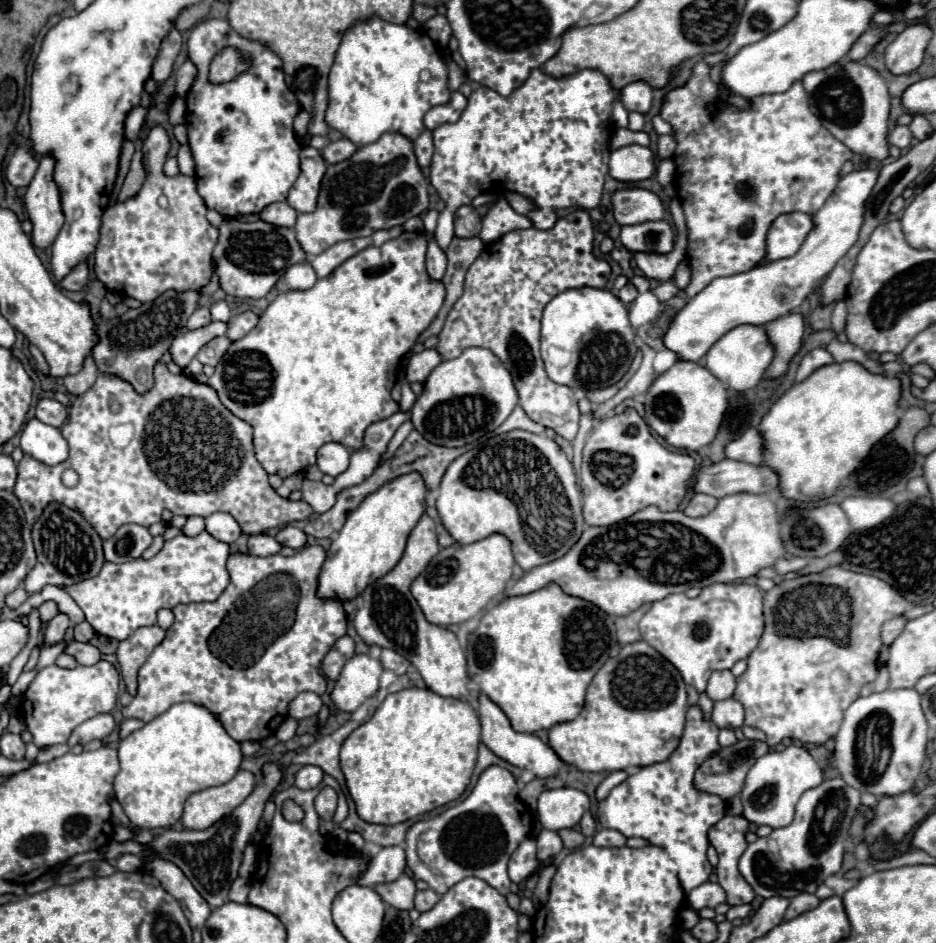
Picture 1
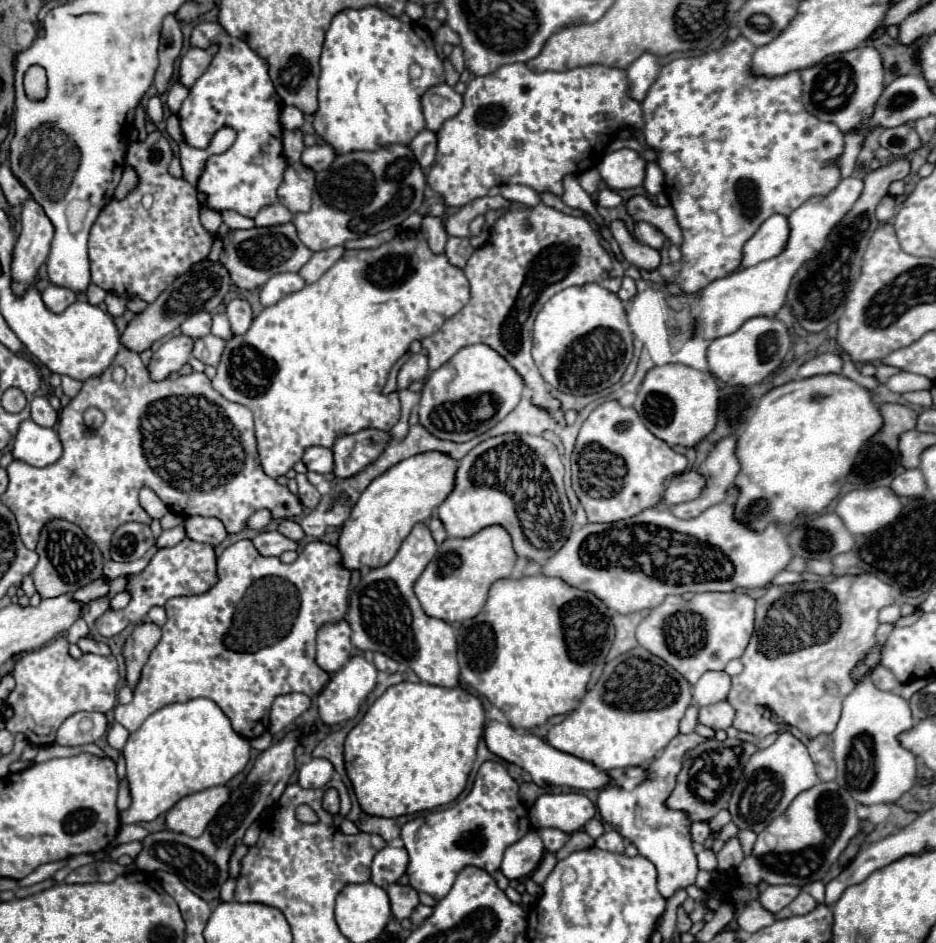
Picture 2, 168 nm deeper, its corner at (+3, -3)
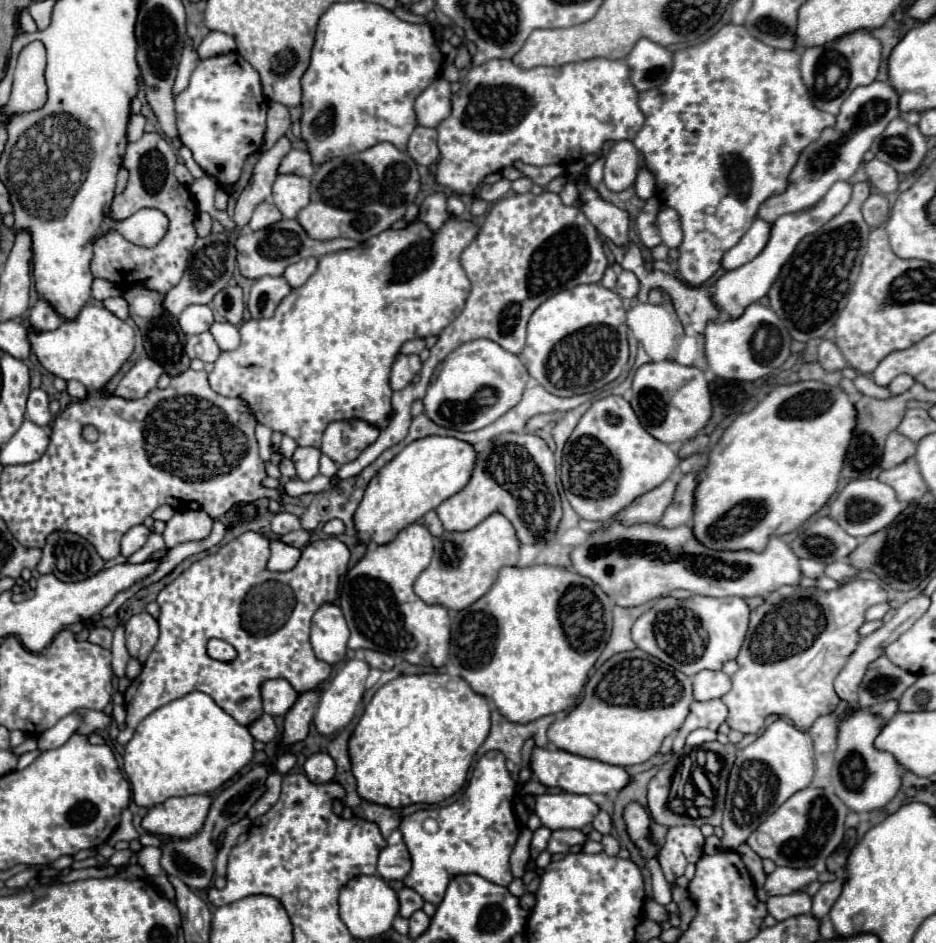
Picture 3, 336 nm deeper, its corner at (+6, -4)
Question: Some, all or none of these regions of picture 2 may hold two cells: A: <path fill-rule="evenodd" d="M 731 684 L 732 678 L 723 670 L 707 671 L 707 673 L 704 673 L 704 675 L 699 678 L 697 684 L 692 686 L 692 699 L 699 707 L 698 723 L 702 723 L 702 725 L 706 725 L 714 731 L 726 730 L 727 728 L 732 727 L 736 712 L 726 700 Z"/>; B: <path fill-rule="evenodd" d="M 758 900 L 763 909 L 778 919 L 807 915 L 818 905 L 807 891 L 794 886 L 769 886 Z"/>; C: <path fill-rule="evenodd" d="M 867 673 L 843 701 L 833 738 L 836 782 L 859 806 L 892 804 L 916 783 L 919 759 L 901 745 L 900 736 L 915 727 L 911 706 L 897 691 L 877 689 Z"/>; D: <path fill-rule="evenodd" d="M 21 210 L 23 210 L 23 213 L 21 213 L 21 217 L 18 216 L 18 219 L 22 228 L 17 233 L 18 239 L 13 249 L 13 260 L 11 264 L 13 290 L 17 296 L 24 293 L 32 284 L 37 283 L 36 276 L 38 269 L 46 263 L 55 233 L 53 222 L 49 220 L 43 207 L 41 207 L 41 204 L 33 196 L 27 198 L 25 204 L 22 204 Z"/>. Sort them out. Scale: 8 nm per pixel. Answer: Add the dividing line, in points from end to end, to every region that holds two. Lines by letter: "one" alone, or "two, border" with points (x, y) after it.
A: two, border (726, 700), (713, 702), (699, 708)
B: two, border (803, 889), (787, 906), (784, 906), (775, 915)
C: one
D: one

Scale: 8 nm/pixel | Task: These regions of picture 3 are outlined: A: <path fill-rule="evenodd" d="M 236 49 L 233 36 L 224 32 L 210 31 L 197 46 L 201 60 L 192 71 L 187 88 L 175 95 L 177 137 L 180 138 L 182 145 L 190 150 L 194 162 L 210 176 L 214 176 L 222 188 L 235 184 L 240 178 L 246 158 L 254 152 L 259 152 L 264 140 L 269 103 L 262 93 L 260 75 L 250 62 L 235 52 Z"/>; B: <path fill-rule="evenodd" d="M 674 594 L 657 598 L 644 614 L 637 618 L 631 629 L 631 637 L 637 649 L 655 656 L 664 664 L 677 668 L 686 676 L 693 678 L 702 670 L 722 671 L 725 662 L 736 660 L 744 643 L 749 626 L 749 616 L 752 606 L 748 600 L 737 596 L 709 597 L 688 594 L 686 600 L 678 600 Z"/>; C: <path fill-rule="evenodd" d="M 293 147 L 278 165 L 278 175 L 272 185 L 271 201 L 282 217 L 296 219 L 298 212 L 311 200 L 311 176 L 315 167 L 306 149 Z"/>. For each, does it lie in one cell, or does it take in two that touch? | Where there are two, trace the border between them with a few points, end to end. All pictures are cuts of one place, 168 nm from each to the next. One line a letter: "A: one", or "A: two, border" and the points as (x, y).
A: two, border (234, 52), (229, 51), (201, 59)
B: one
C: two, border (279, 175), (282, 173), (296, 173), (310, 178)

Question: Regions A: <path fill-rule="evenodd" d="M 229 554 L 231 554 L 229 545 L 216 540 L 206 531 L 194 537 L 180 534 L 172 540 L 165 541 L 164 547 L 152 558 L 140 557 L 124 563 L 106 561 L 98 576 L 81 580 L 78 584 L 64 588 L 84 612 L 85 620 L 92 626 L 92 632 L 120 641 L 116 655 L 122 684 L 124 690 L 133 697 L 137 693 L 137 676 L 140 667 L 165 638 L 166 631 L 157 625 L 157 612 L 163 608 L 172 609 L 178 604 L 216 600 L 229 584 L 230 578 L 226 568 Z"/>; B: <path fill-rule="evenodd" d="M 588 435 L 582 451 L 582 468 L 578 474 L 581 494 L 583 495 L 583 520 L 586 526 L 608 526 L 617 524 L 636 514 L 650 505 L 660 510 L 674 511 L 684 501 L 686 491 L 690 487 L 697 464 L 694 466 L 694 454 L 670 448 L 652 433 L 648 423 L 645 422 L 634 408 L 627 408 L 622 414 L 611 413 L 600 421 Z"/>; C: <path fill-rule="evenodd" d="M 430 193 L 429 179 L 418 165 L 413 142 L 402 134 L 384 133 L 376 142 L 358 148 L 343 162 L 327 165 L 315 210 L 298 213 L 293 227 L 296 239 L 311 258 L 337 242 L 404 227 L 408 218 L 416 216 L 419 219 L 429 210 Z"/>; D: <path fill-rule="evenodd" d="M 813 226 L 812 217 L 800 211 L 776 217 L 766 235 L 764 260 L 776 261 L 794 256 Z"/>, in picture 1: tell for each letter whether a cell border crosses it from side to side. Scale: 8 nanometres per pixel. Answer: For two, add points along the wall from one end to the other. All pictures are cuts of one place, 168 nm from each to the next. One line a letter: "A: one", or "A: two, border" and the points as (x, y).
A: two, border (156, 625), (138, 627), (128, 637), (120, 641)
B: one
C: one
D: one

